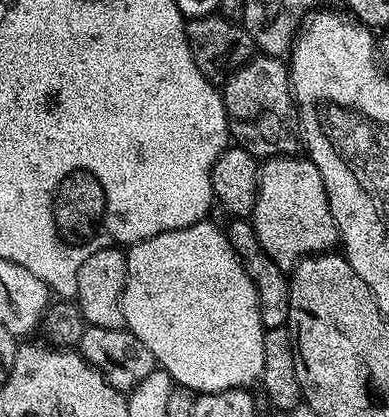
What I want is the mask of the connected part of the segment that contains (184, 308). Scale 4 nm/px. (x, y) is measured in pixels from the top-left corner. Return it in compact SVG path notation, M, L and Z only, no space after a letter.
M212 220L197 221L194 225L188 225L182 229L166 229L151 239L143 239L137 245L128 246L125 253L125 290L123 291L123 315L125 316L125 328L148 347L154 362L160 368L166 369L180 388L192 389L194 394L218 393L224 389L249 389L256 386L261 380L263 371L263 339L265 338L265 326L261 323L261 308L255 291L255 283L247 275L247 271L241 265L237 252L231 247L226 230L217 225L212 225Z

